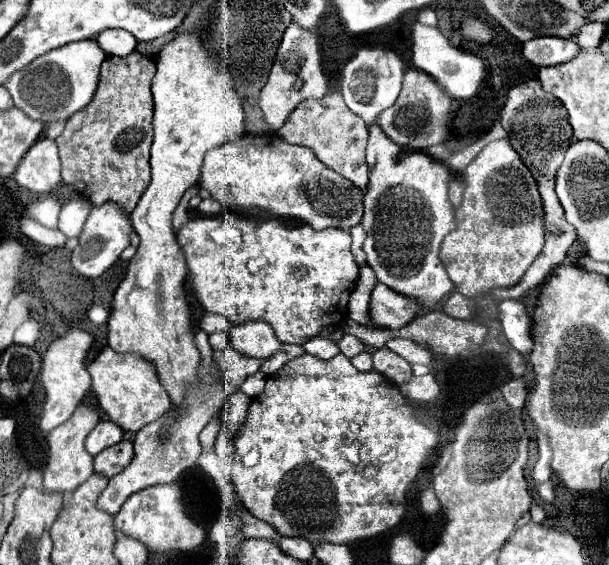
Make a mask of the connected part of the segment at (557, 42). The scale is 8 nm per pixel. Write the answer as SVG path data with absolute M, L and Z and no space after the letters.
M542 36L532 38L524 42L522 54L526 60L530 60L534 66L556 66L572 60L580 48L568 38L554 38L554 36Z

